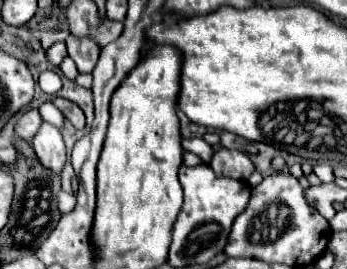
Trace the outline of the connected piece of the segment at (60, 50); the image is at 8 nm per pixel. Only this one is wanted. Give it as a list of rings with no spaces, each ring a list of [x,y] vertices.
[[[55,42],[46,50],[48,60],[55,66],[59,67],[64,57],[67,55],[65,42]]]

